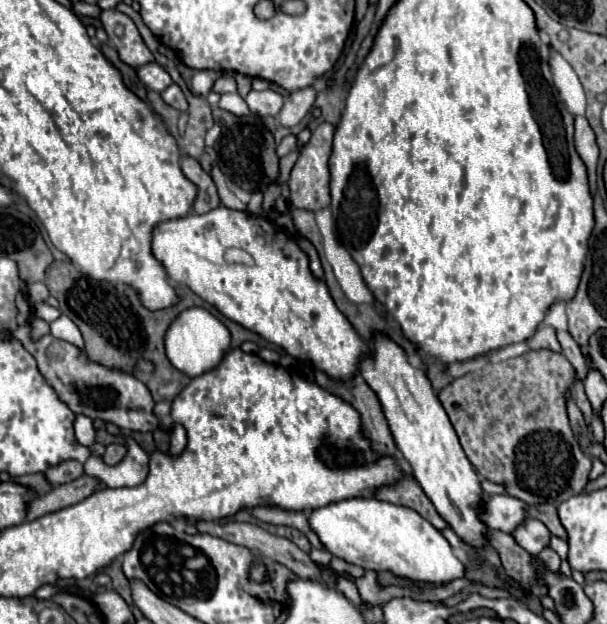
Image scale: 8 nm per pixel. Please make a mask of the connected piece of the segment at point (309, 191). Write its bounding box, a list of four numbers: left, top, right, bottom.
[290,123,334,211]

